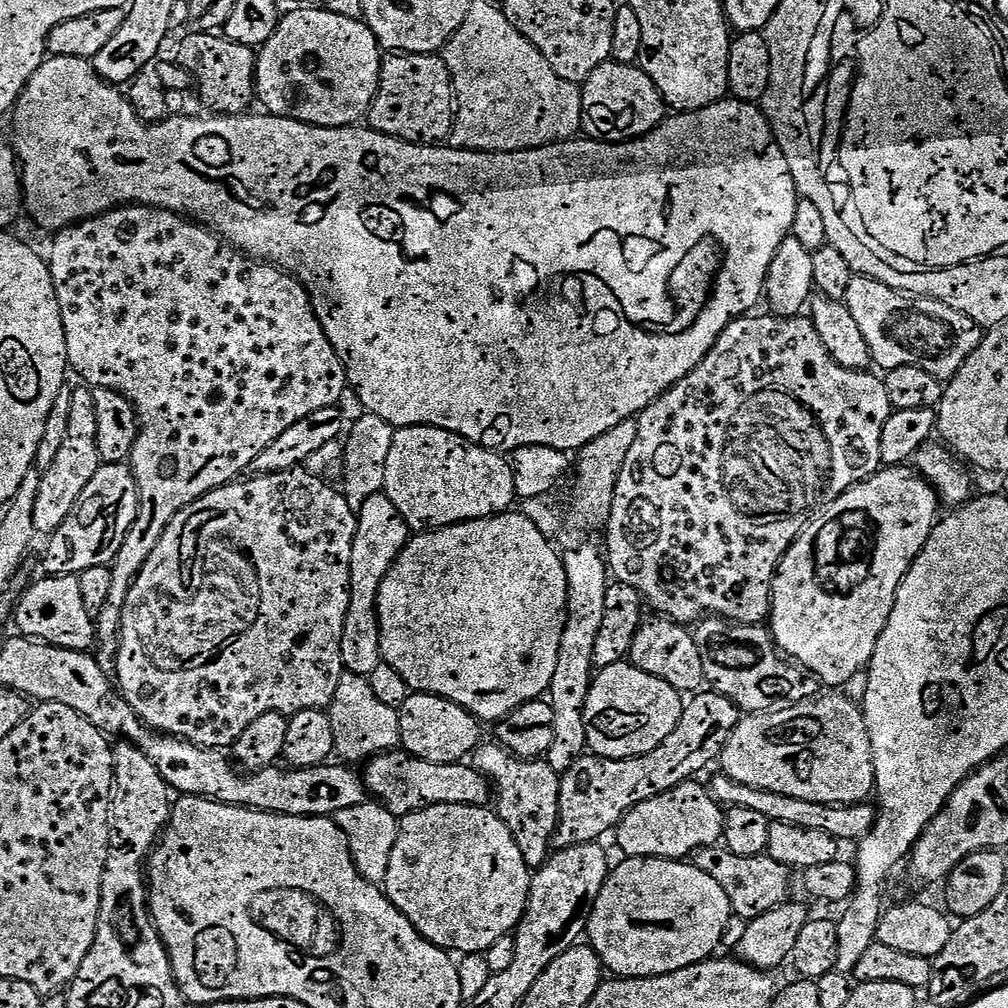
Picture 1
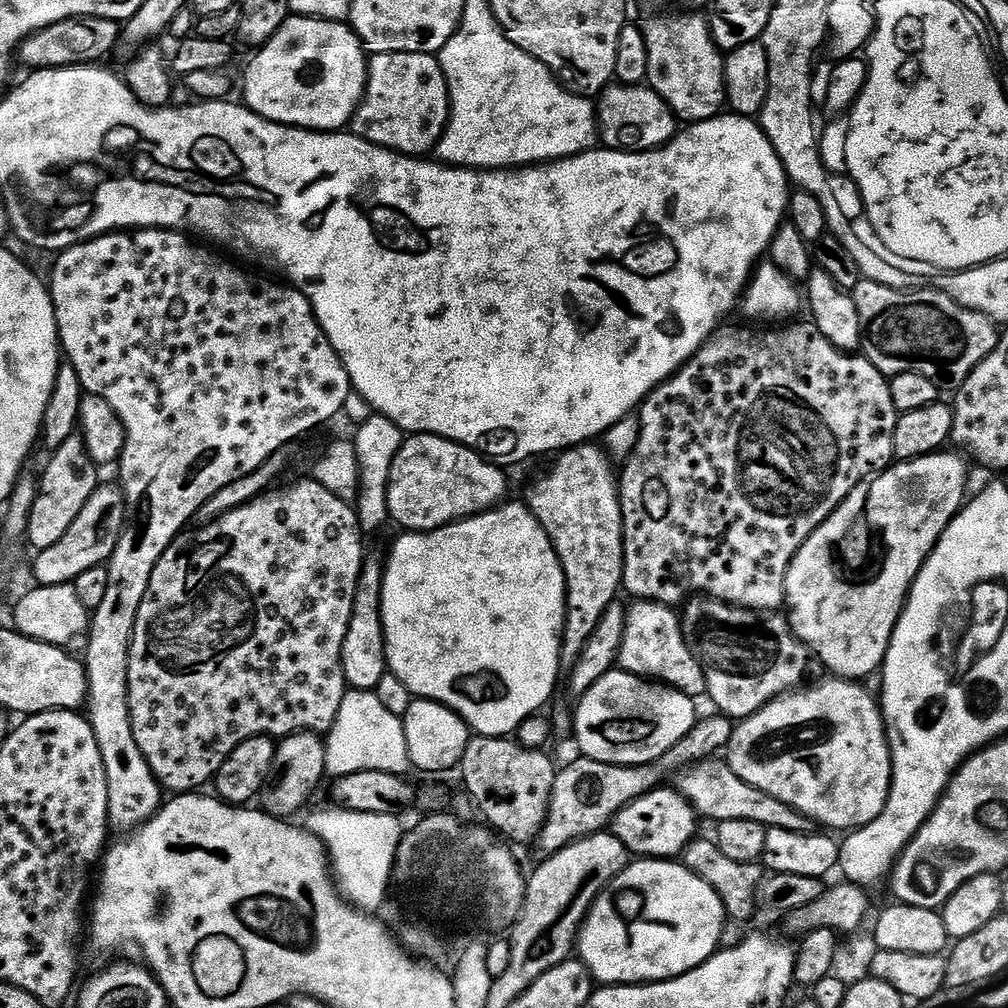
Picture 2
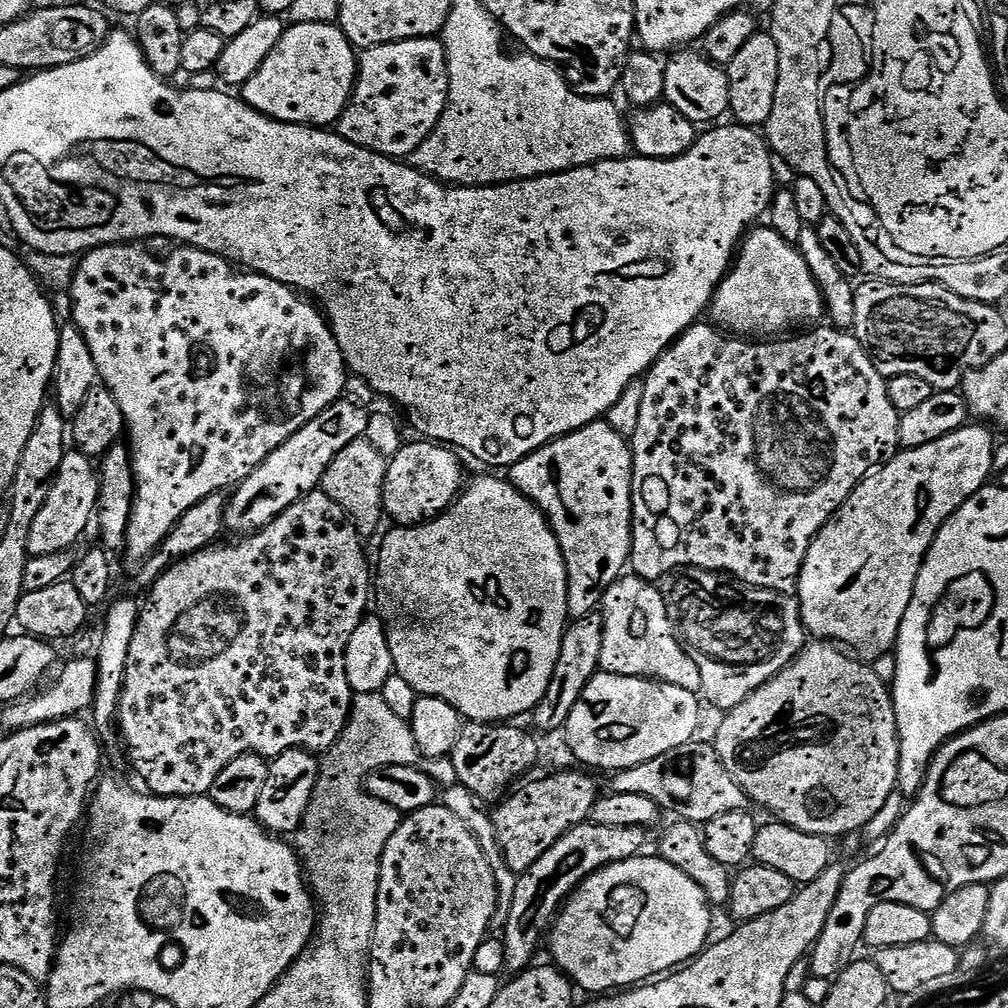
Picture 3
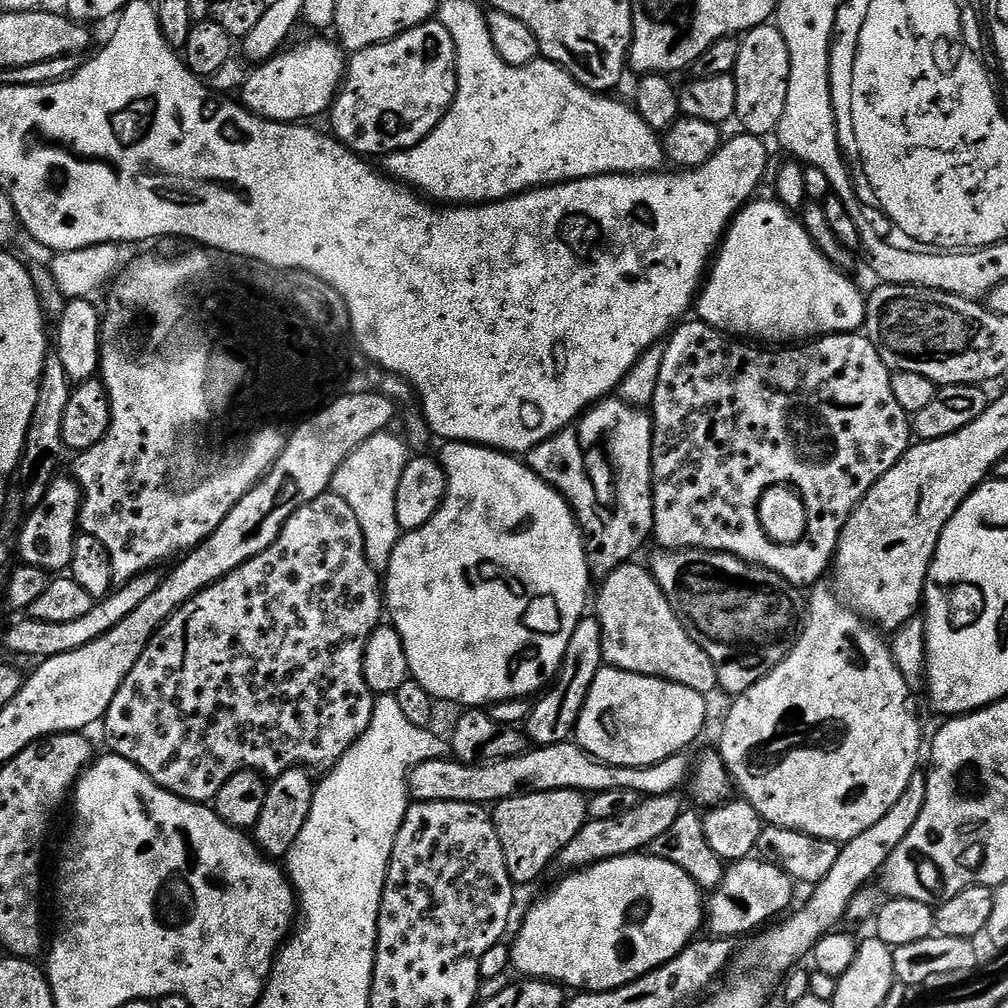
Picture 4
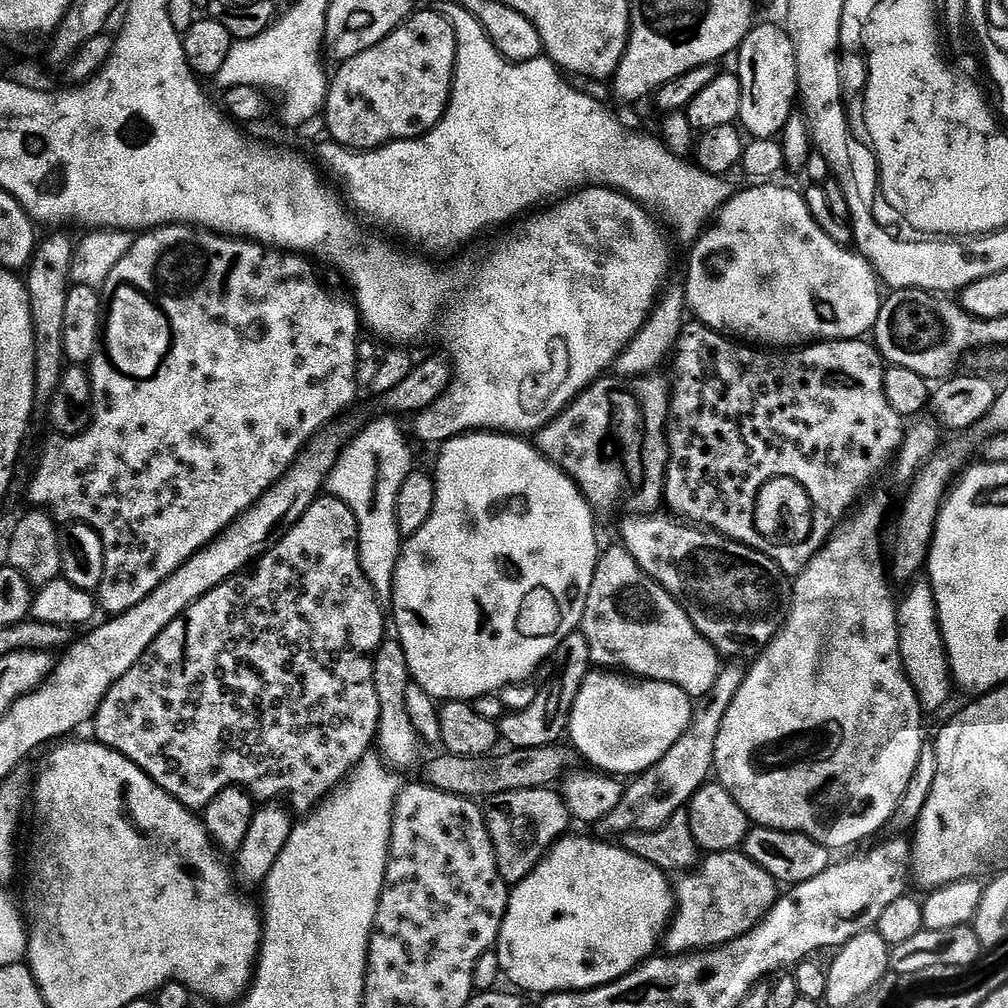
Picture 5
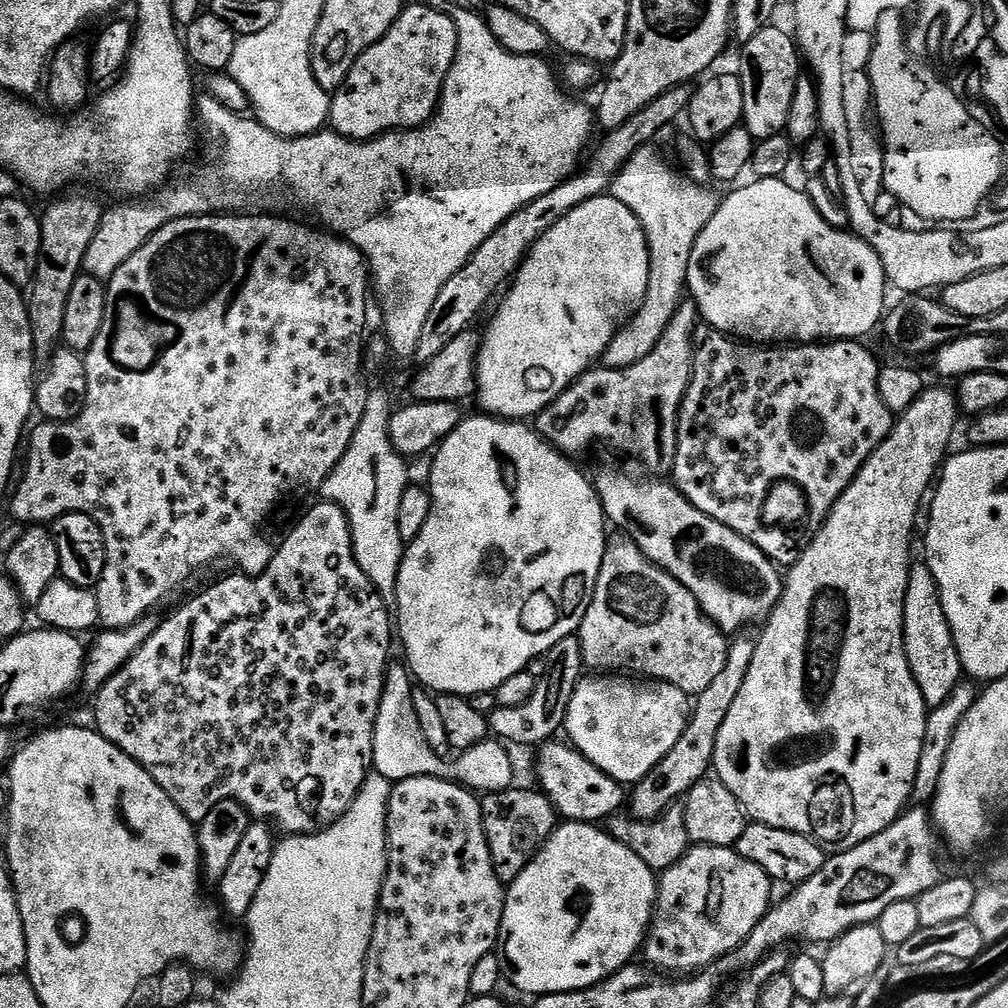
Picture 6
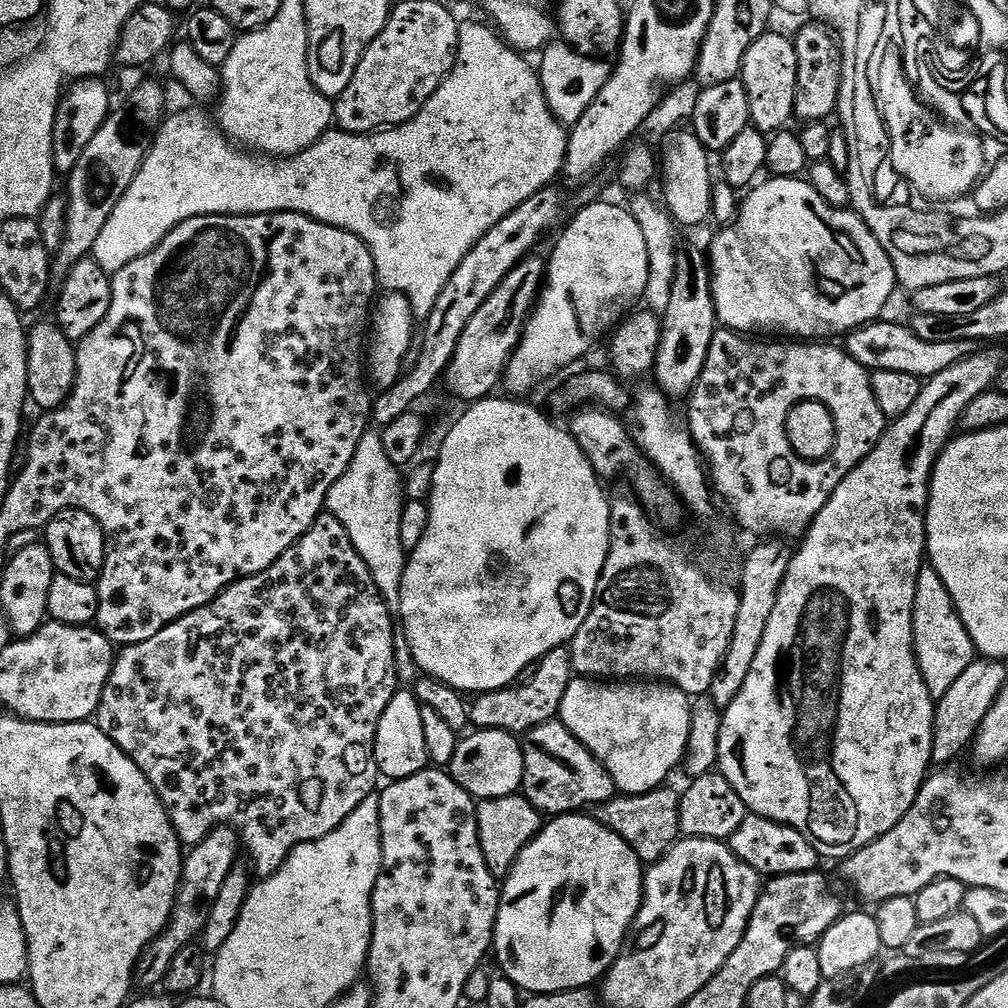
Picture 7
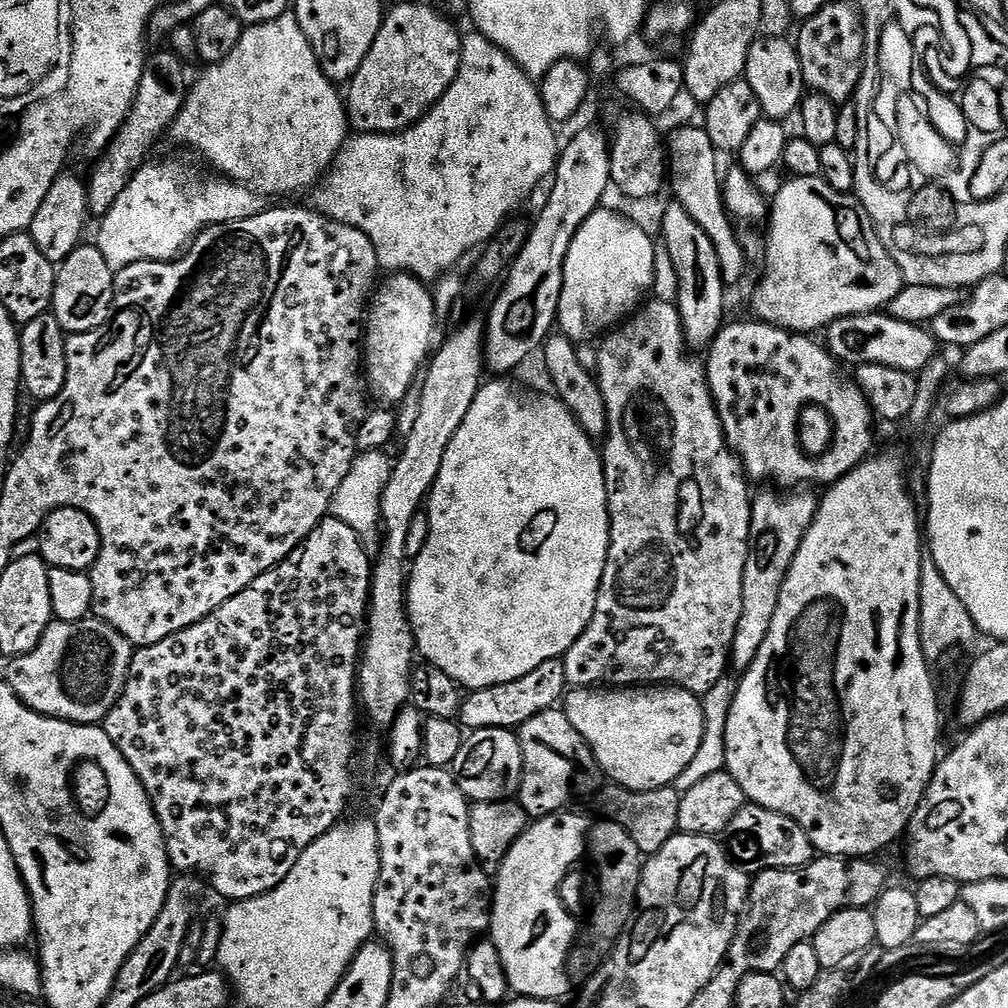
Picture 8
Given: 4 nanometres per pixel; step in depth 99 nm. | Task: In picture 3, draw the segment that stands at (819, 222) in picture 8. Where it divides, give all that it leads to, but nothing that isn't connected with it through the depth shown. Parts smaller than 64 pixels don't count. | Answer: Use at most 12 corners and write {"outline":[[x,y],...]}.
{"outline":[[744,237],[711,323],[772,338],[825,315],[799,247]]}

